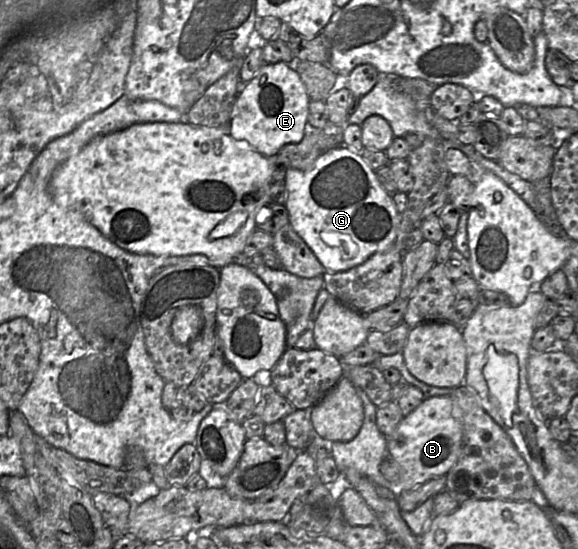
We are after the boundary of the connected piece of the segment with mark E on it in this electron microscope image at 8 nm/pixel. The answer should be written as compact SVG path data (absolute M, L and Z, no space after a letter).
M288 63L264 64L249 82L243 84L233 106L228 134L248 142L257 152L274 156L283 146L298 143L307 128L310 98L298 75Z

